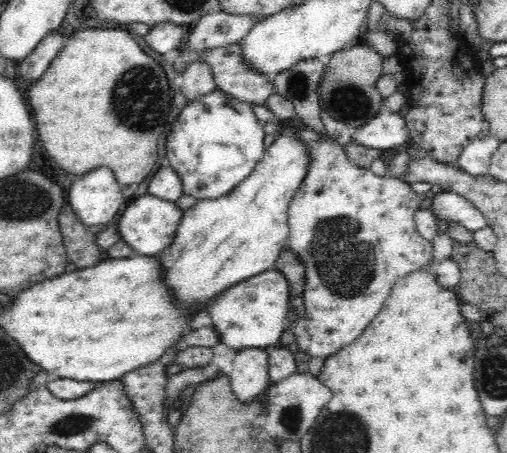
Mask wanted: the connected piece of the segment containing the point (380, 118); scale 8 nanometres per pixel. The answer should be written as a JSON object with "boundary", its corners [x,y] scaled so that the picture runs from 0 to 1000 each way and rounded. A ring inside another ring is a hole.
{"boundary":[[[753,236],[734,263],[694,289],[696,311],[748,333],[791,322],[809,305],[795,256]]]}

